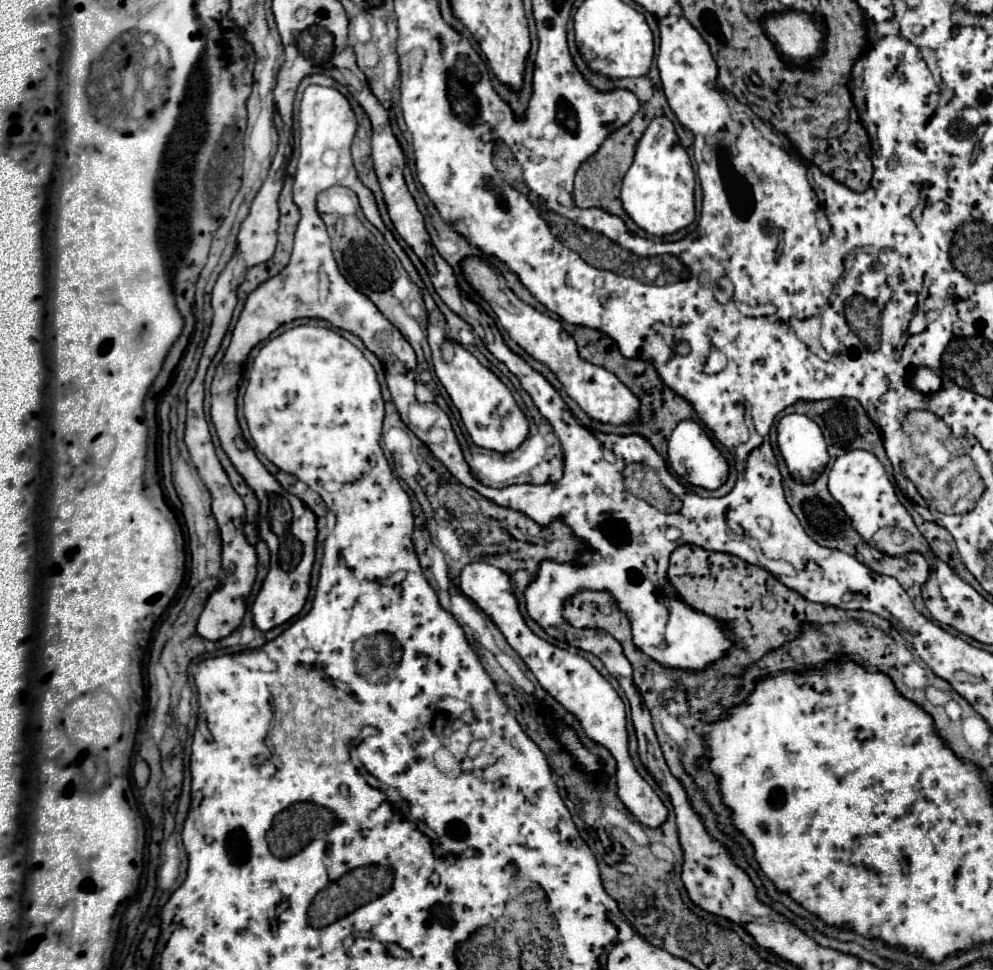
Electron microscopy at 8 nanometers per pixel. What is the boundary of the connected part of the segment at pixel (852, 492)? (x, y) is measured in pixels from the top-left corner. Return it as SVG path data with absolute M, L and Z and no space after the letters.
M856 450L856 452L846 452L844 456L836 458L832 470L830 470L830 480L828 480L830 494L842 504L842 508L848 512L852 524L856 524L856 530L860 536L864 536L866 542L872 540L878 528L882 526L896 526L902 530L908 530L912 536L922 536L908 514L908 510L902 506L902 502L896 496L896 490L882 466L882 462L872 456L872 452Z

